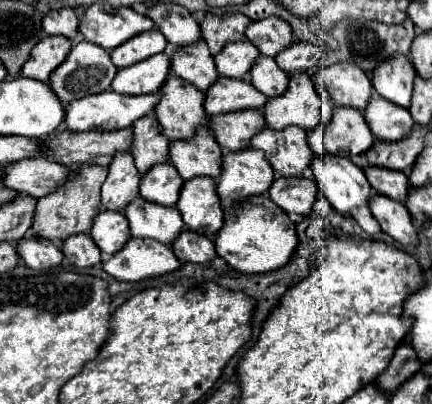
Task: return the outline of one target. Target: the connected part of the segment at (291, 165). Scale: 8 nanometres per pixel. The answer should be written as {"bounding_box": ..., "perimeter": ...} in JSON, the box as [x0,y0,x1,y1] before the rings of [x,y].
{"bounding_box":[252,126,314,178],"perimeter":[[[288,126],[284,130],[264,128],[252,138],[252,146],[262,150],[274,172],[284,178],[300,178],[314,158],[308,134],[300,126]]]}

